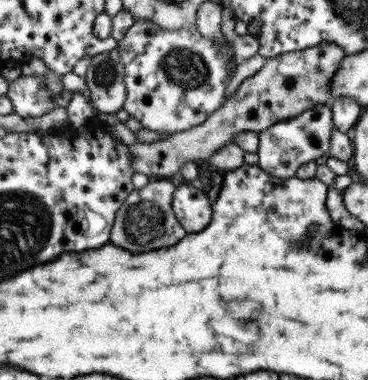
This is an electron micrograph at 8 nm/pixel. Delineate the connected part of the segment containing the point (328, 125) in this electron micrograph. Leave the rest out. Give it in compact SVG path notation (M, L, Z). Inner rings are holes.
M332 104L318 105L300 116L283 120L263 130L258 134L259 145L256 152L259 156L258 164L271 175L287 179L296 177L298 169L307 162L323 161L333 145L335 131L333 116Z

